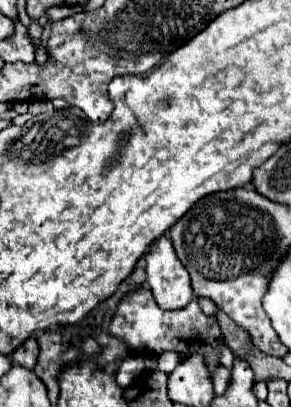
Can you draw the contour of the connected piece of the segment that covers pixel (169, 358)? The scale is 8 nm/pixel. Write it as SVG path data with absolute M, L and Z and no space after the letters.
M164 350L158 357L157 369L170 374L174 370L174 366L178 366L180 362L180 354L178 352L172 352L172 350Z

